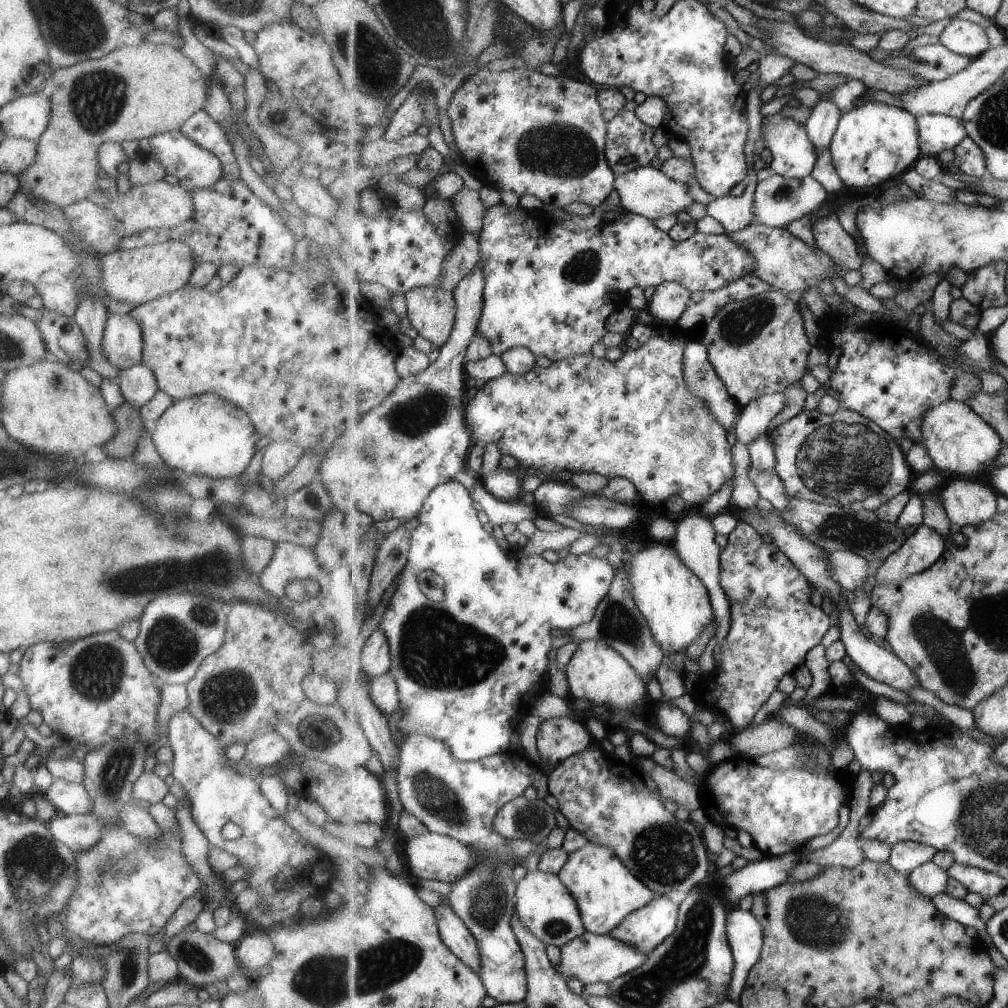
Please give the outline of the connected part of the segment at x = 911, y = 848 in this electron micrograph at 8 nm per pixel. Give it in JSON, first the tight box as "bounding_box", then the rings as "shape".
{"bounding_box":[889,841,938,875],"shape":[[[904,841],[894,846],[889,861],[896,870],[910,875],[919,866],[933,861],[938,851],[932,845],[919,843],[918,841]]]}

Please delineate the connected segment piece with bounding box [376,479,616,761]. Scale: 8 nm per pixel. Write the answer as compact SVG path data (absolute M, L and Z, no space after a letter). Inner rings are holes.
M456 479L442 483L427 498L423 511L418 517L420 525L413 532L411 555L408 566L400 578L400 586L396 596L392 598L390 608L382 610L376 624L387 632L391 640L393 667L391 671L398 681L403 698L403 708L407 710L402 717L402 726L411 731L426 731L436 738L446 741L447 746L459 758L465 761L477 761L490 755L511 752L512 738L517 733L518 726L534 705L535 700L549 688L549 669L551 668L551 652L556 649L556 632L572 631L580 625L595 619L600 605L612 596L611 588L615 583L614 566L610 560L584 553L568 555L557 563L546 560L541 555L521 555L516 558L511 550L505 549L492 533L484 528L482 514L474 506L475 497L471 490Z

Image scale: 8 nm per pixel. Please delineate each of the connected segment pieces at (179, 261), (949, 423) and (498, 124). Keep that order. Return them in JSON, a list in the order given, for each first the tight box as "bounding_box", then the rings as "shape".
[{"bounding_box":[100,241,195,307],"shape":[[[164,241],[157,245],[146,245],[139,249],[128,249],[127,251],[120,248],[115,251],[100,256],[100,268],[102,268],[102,286],[108,294],[108,300],[120,300],[120,302],[130,302],[135,307],[150,302],[159,296],[173,293],[180,290],[184,285],[189,283],[192,276],[195,260],[192,249],[180,241]]]},{"bounding_box":[923,399,1005,478],"shape":[[[953,399],[931,408],[923,424],[923,444],[930,451],[937,469],[946,474],[988,478],[989,471],[1005,447],[1003,436],[975,408]]]},{"bounding_box":[448,65,618,209],"shape":[[[509,65],[482,68],[482,70],[477,71],[457,89],[448,108],[448,114],[454,126],[455,138],[464,163],[472,174],[482,181],[484,186],[488,185],[495,189],[506,188],[514,190],[520,198],[524,195],[536,195],[561,209],[568,208],[574,202],[585,202],[597,209],[617,189],[615,182],[618,177],[607,155],[609,122],[604,118],[605,108],[600,102],[599,91],[600,87],[596,84],[588,84],[588,82],[580,82],[580,80],[574,80],[574,78],[566,78],[562,74],[559,76],[546,75],[539,72],[538,69],[531,69],[526,66],[519,69],[511,68]]]}]

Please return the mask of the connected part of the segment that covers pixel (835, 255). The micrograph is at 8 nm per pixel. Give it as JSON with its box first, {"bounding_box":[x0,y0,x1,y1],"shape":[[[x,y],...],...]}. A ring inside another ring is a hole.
{"bounding_box":[813,213,864,272],"shape":[[[836,213],[820,219],[813,229],[818,248],[825,250],[837,263],[840,263],[844,272],[860,270],[864,266],[864,258],[860,254],[856,238],[842,226]]]}

